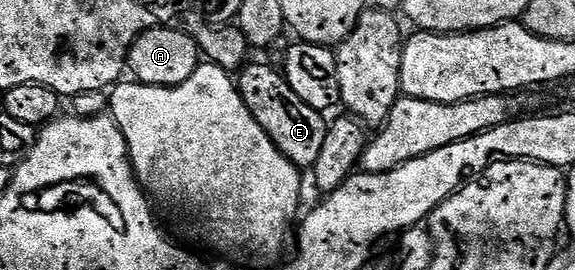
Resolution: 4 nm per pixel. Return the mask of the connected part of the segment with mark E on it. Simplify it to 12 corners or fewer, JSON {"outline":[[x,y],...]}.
{"outline":[[269,64],[235,83],[247,110],[299,170],[329,124]]}

